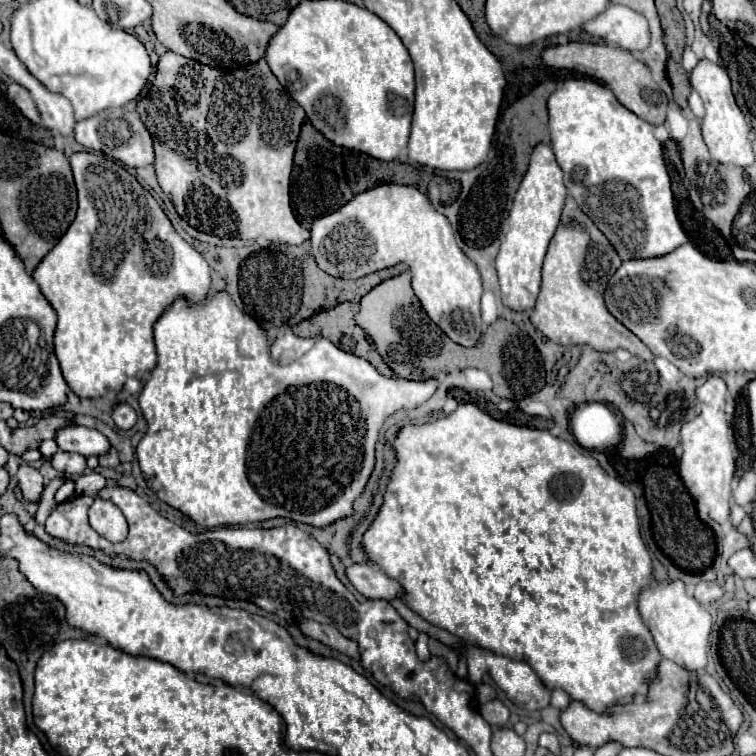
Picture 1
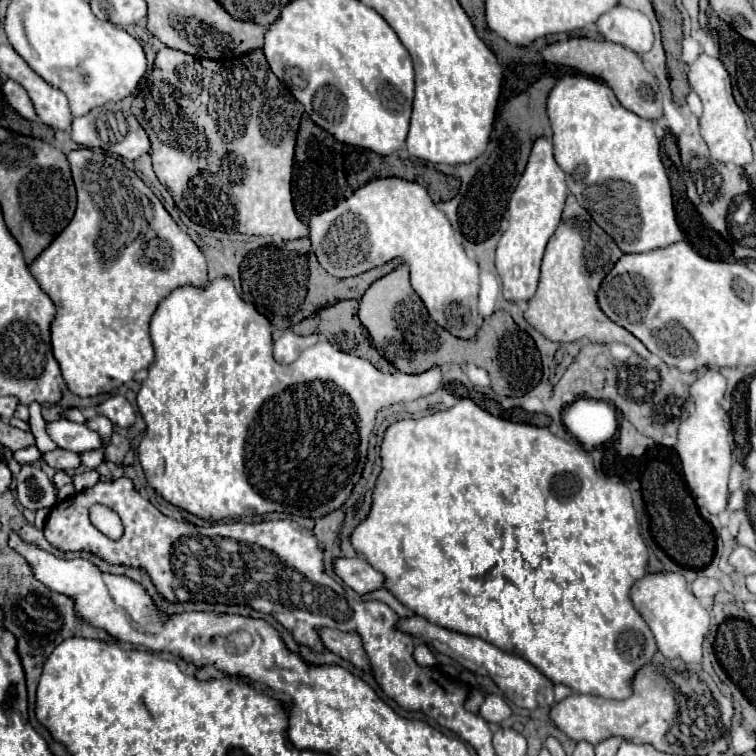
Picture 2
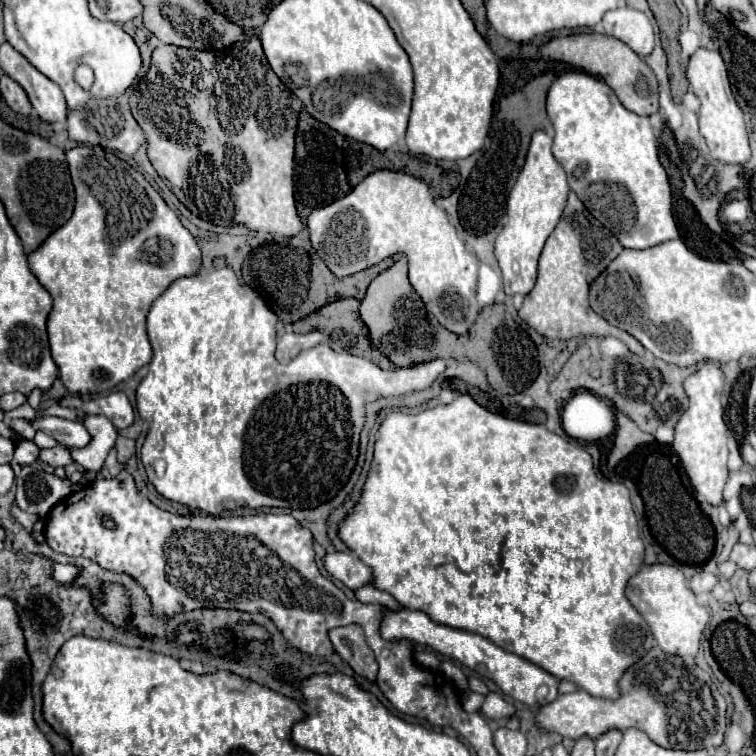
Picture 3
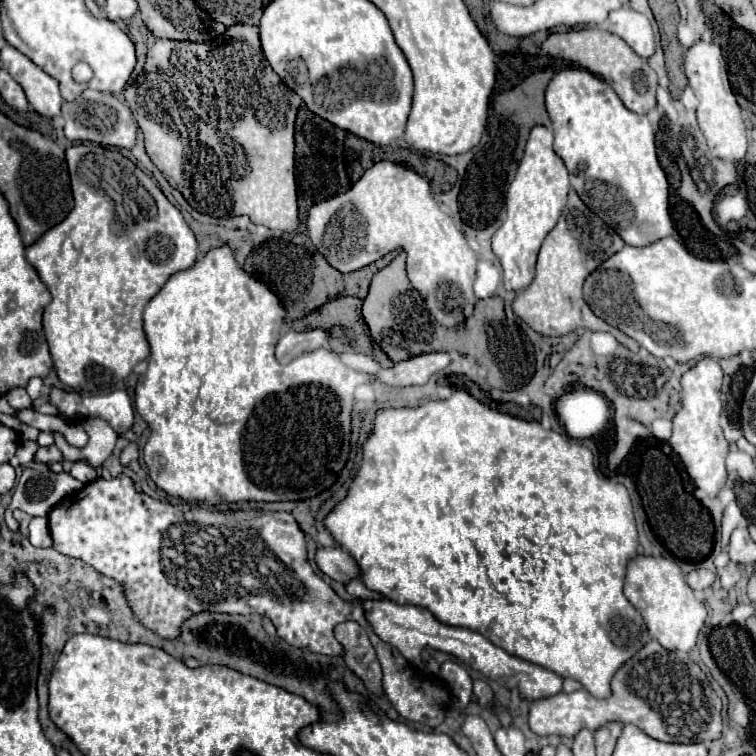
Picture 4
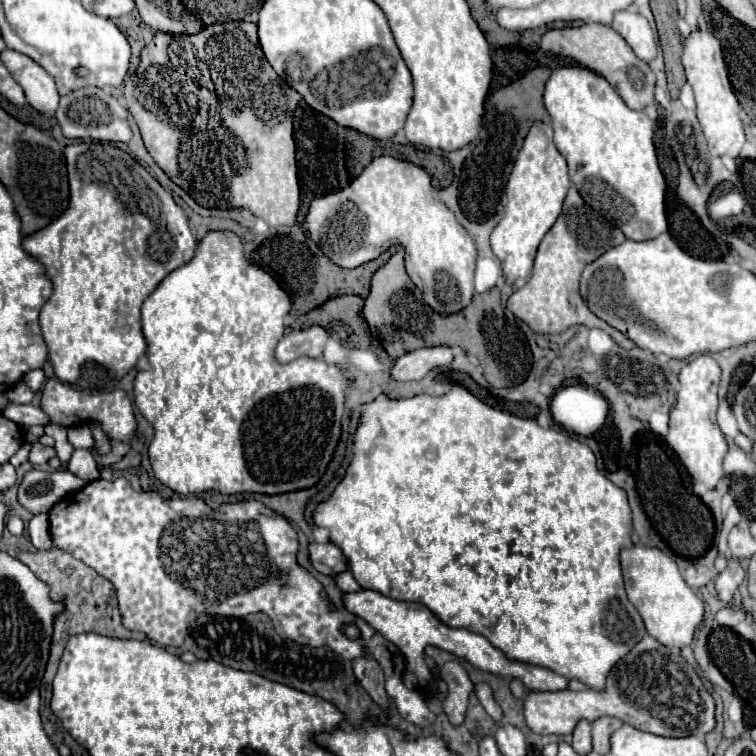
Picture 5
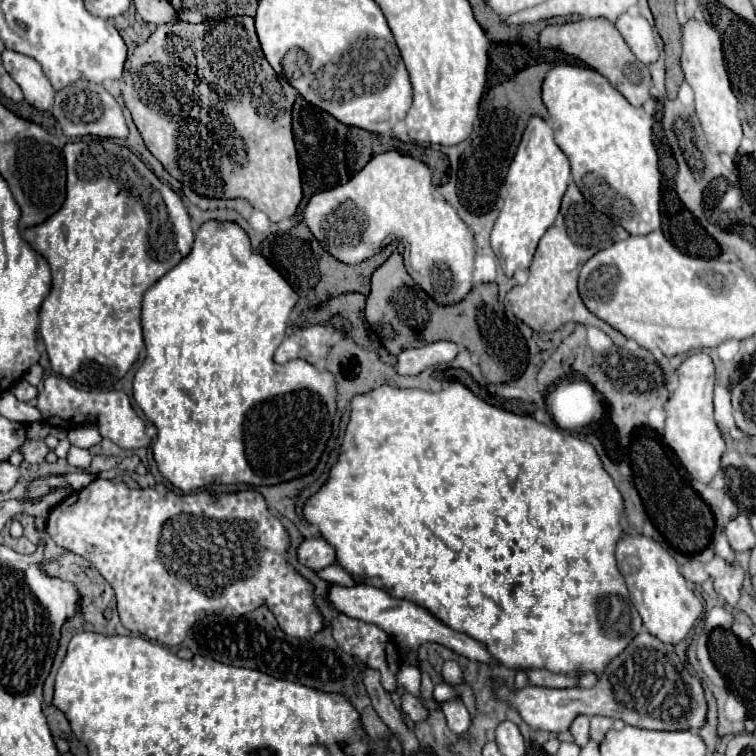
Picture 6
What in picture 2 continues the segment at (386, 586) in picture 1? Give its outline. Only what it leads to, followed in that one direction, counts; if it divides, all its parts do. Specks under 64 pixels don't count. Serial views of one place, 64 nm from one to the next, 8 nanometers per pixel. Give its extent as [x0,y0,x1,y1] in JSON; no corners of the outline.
[334,556,384,594]

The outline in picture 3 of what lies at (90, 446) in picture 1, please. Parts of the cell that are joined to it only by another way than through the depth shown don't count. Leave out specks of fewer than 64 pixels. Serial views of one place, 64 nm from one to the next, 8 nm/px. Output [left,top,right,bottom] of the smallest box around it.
[30,416,90,448]

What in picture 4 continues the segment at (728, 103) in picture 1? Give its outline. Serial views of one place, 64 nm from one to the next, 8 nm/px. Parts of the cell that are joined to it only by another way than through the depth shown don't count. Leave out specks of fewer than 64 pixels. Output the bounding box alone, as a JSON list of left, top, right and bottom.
[684,40,746,160]

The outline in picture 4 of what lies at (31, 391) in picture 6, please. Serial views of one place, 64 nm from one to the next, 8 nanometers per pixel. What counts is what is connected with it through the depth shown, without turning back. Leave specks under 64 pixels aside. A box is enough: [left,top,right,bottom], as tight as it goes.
[6,388,32,408]

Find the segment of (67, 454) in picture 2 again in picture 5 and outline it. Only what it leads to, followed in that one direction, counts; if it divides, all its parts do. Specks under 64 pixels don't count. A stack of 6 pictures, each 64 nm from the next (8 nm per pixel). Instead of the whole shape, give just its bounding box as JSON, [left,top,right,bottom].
[28,442,56,466]

